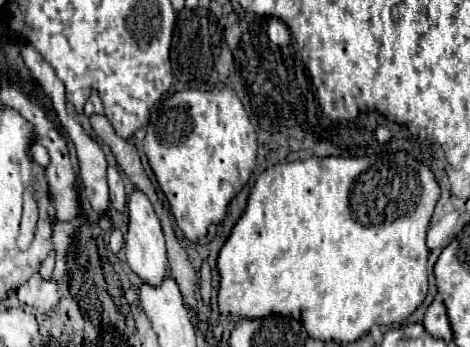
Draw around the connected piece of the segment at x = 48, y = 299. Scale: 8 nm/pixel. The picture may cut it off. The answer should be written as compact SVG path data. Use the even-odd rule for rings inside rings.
M35 271L29 277L29 281L25 281L19 287L17 297L19 297L21 303L31 305L33 309L37 309L45 317L49 317L51 309L55 309L57 303L59 303L59 285L57 285L57 281L53 277L51 279L43 279L39 275L39 271Z

